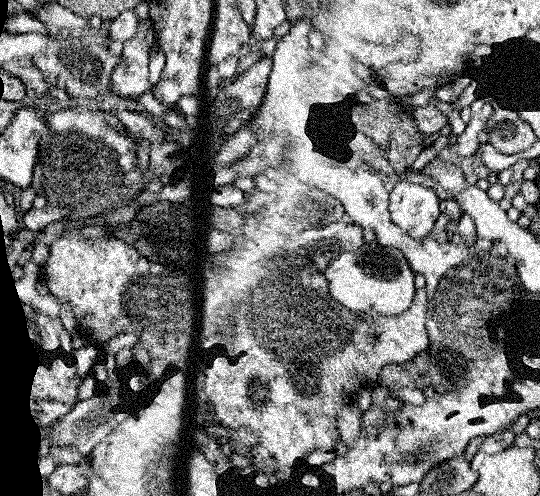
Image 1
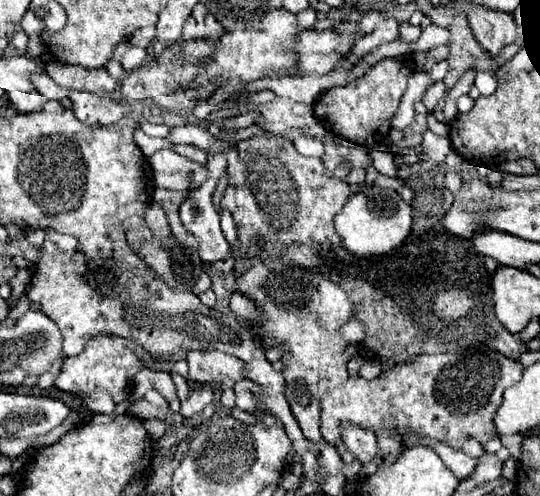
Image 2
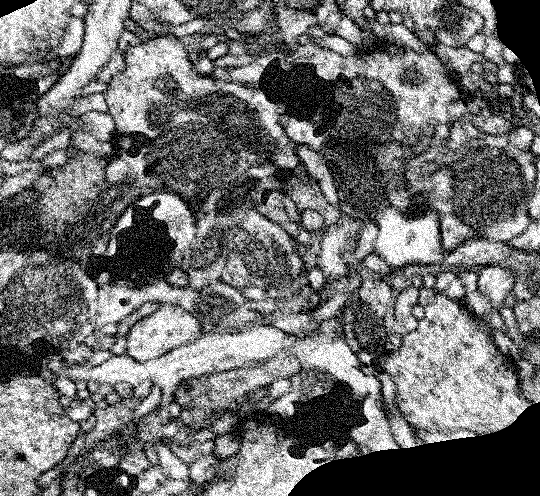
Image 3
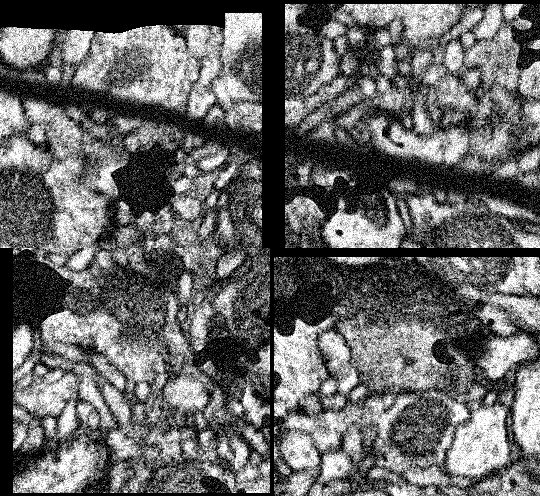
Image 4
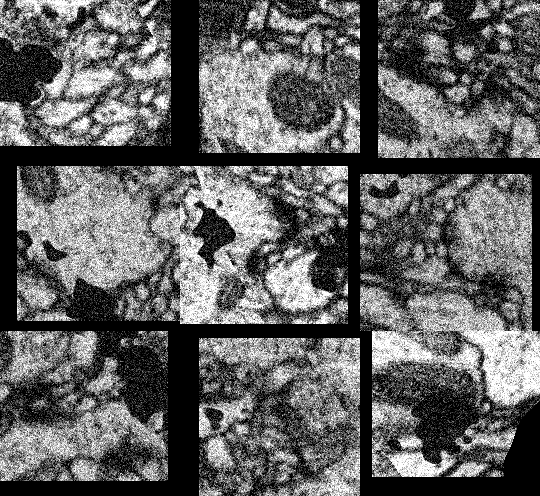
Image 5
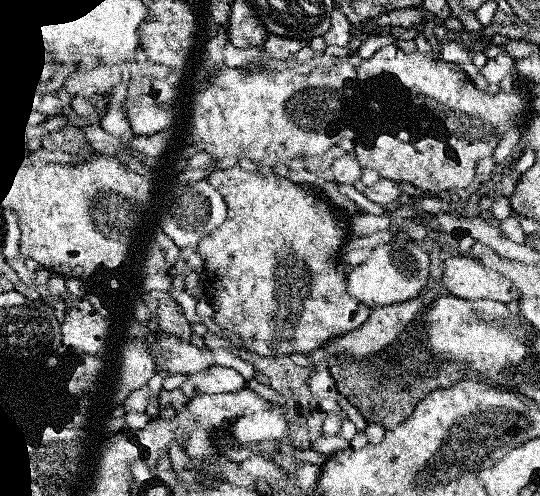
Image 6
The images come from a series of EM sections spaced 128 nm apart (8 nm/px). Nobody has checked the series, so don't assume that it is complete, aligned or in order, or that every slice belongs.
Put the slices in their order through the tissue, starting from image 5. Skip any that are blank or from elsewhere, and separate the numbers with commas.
5, 6, 2, 4, 3, 1

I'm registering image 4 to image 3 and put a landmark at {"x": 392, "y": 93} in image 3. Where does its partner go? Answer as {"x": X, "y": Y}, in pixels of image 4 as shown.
{"x": 94, "y": 298}

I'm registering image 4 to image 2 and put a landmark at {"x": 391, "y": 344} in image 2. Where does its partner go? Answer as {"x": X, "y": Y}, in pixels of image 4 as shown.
{"x": 355, "y": 372}

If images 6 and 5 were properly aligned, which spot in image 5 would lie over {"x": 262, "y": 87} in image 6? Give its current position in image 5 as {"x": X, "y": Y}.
{"x": 254, "y": 66}

